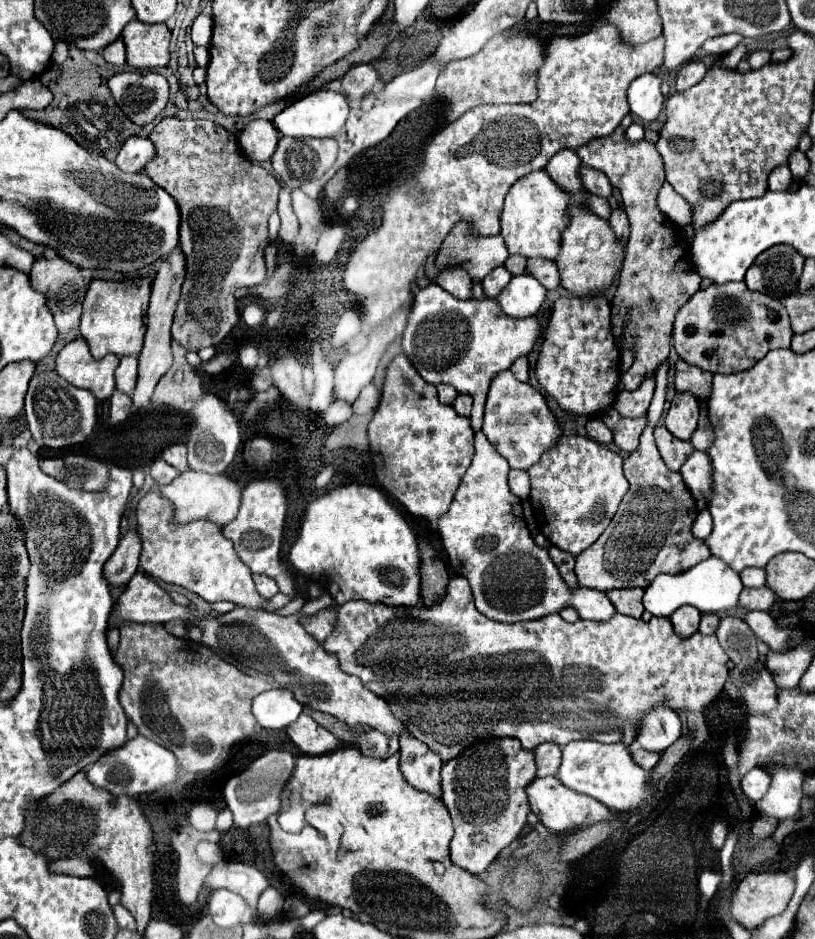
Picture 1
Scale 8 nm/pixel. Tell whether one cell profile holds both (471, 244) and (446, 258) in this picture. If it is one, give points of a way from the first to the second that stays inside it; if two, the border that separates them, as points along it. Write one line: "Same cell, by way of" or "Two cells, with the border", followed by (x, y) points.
Same cell, by way of (473, 248)

